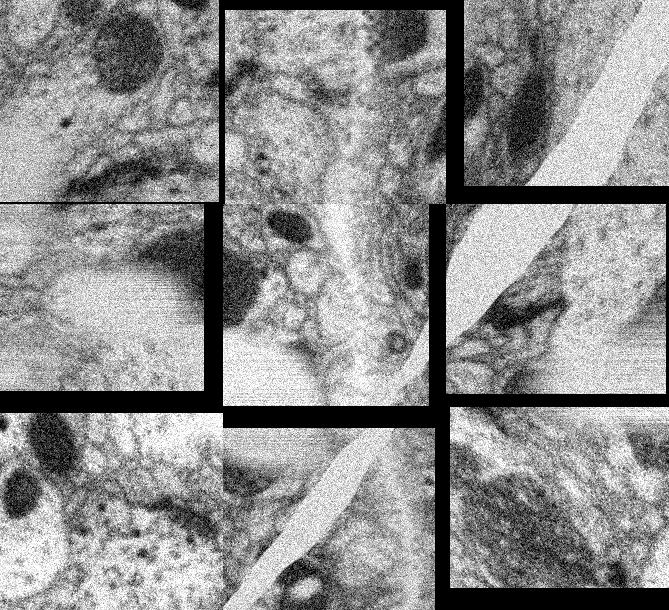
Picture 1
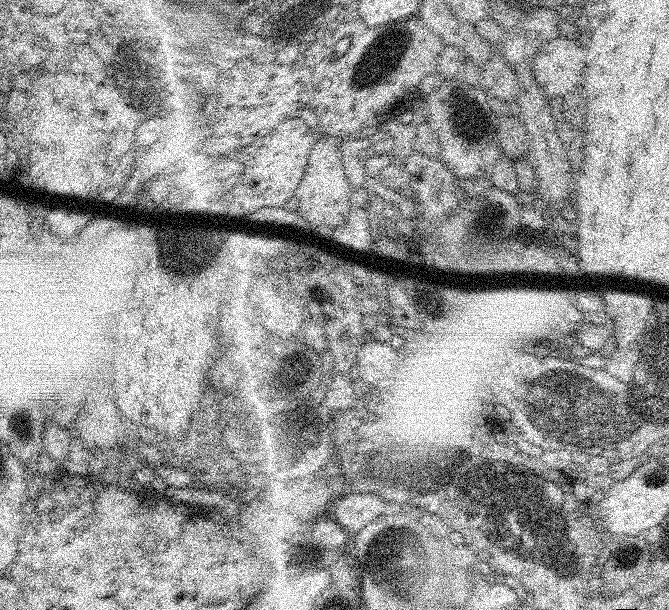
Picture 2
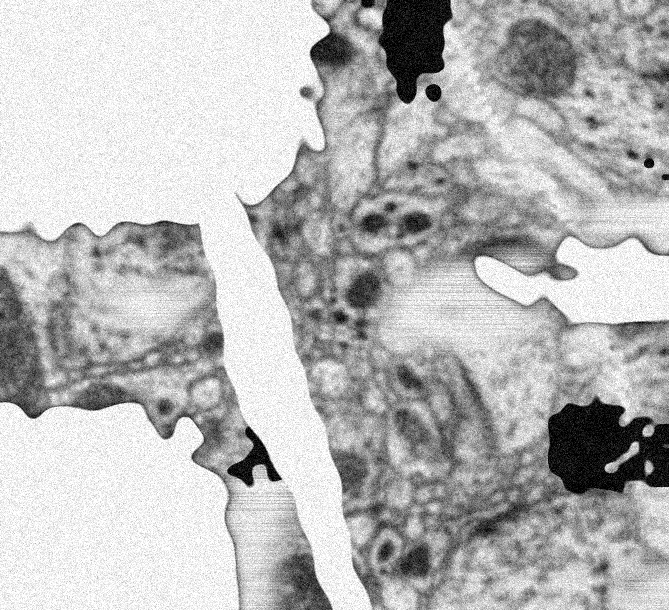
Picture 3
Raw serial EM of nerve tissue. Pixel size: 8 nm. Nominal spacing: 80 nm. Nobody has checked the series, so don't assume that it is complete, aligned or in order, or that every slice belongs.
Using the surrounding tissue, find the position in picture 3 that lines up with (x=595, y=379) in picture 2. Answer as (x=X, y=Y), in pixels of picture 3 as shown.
(x=82, y=389)

